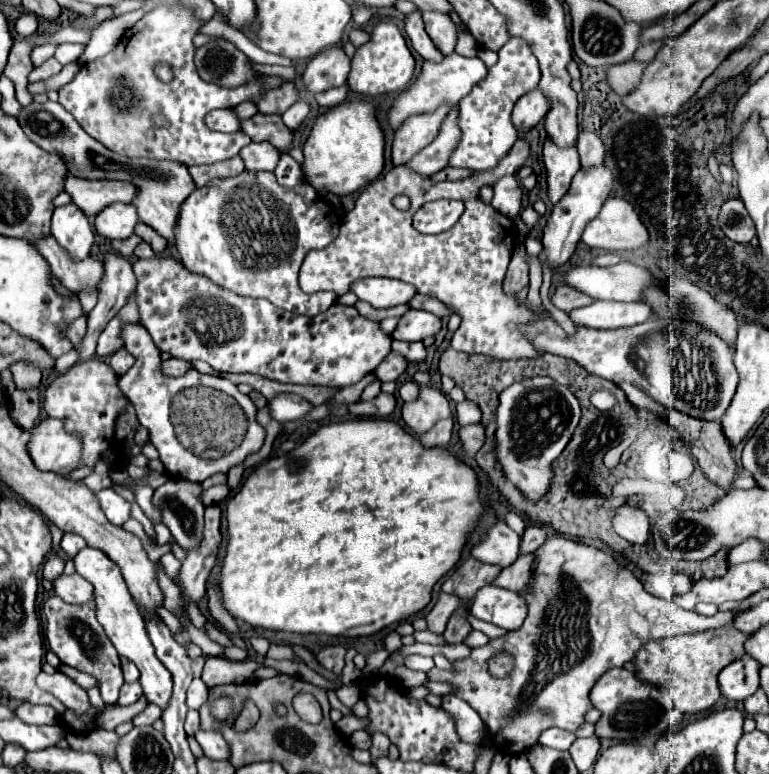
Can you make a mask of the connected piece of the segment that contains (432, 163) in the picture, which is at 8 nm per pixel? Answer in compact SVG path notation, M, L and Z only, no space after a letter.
M452 110L452 114L448 116L448 122L444 122L444 126L440 128L440 134L436 136L436 140L426 148L422 148L416 156L412 156L404 164L408 170L416 172L418 176L432 176L438 170L446 168L448 150L452 150L452 142L456 142L456 126L452 126L452 122L456 122L456 114L458 110Z

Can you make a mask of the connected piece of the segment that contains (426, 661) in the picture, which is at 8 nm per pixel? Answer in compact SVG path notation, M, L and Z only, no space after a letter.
M408 656L404 660L404 666L410 668L410 670L422 670L422 672L428 672L434 668L434 660L432 658L426 658L426 656Z

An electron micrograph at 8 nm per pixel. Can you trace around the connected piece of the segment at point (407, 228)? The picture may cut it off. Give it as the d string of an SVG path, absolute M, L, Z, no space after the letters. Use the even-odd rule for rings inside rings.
M520 136L502 162L498 162L492 170L474 172L466 180L430 182L428 178L416 178L416 174L408 174L408 170L390 170L382 178L370 182L368 188L360 194L354 210L344 216L336 240L324 250L312 250L312 254L304 258L304 266L300 268L302 290L332 290L342 296L358 278L396 278L416 286L420 294L434 296L448 304L448 308L462 318L462 324L451 339L452 348L468 354L490 354L504 360L532 358L540 354L518 332L518 324L530 320L530 312L502 290L502 280L516 244L516 224L510 218L498 222L500 214L494 208L476 202L476 190L480 190L484 184L496 184L500 178L516 174L526 164L528 156L530 144ZM398 194L406 194L410 198L410 208L406 212L394 208L392 204ZM442 198L464 200L464 214L446 232L434 236L418 234L412 228L414 212L422 204Z

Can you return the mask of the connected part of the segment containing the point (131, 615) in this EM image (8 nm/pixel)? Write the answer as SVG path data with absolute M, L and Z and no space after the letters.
M90 546L82 548L74 556L74 566L76 566L76 572L88 578L88 582L94 586L94 596L96 596L96 606L98 606L96 612L98 612L100 624L104 626L108 638L114 642L118 654L132 660L138 666L144 696L148 698L148 702L166 710L172 698L172 674L168 674L168 670L160 666L160 660L156 658L152 650L152 642L148 642L148 634L144 634L144 620L140 618L140 612L136 610L136 606L132 606L132 598L120 574L120 568L102 550L96 550Z

